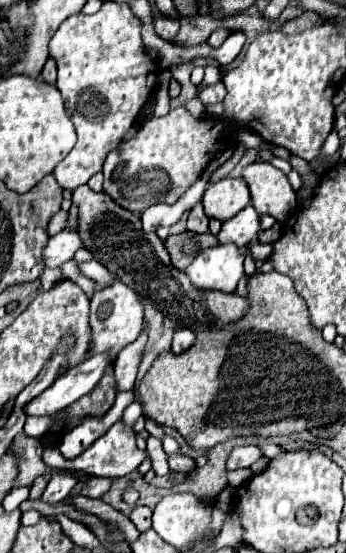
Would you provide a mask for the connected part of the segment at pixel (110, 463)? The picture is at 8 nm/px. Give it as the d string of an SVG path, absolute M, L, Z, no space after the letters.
M117 420L101 438L97 438L81 456L77 456L75 460L63 460L61 454L55 452L55 448L45 448L43 452L43 460L47 462L47 466L53 468L61 468L61 470L81 470L85 474L91 476L107 476L107 478L123 478L127 474L131 474L133 470L137 470L141 466L143 460L149 460L149 452L147 450L139 450L135 444L135 432L131 426L123 424L123 420Z

